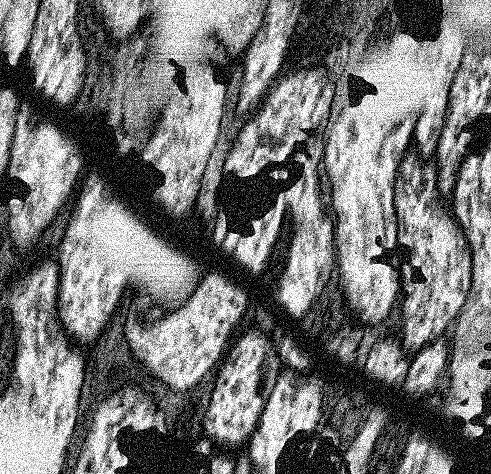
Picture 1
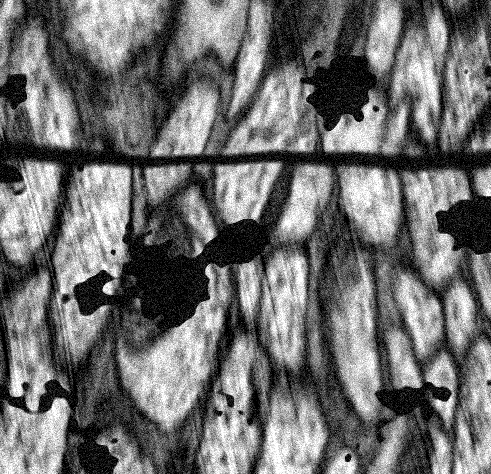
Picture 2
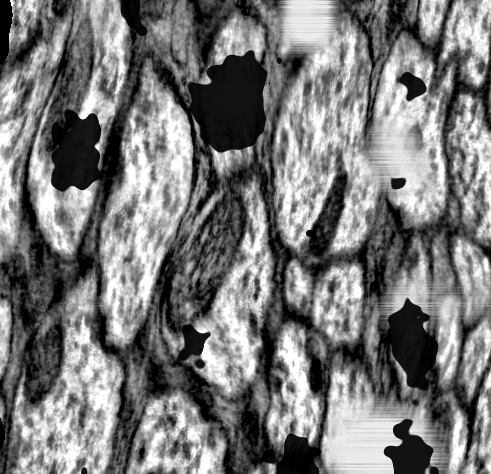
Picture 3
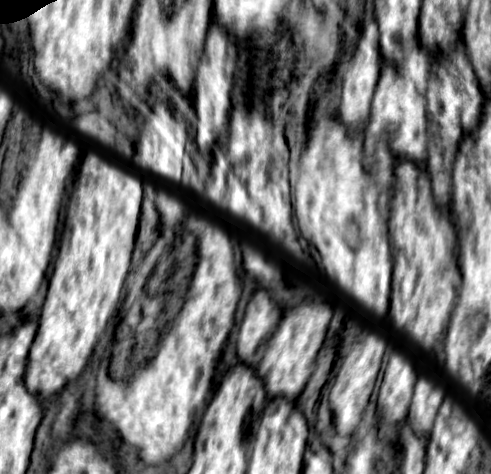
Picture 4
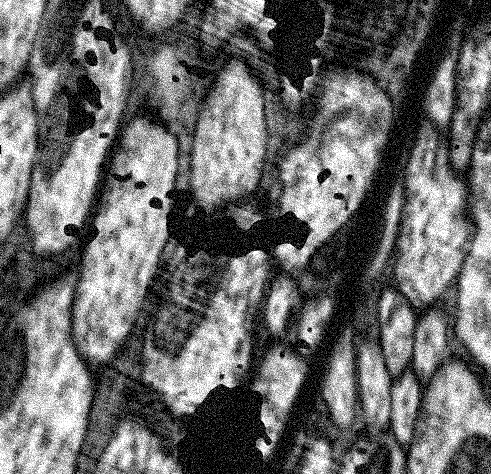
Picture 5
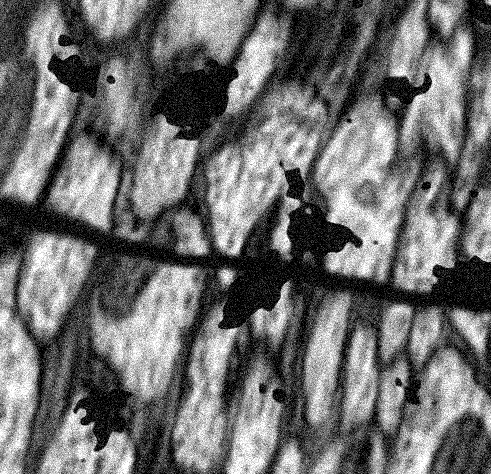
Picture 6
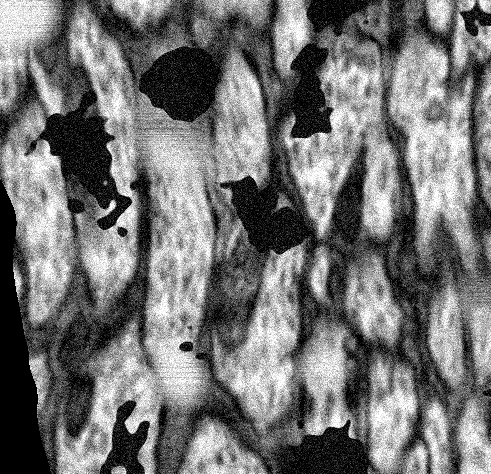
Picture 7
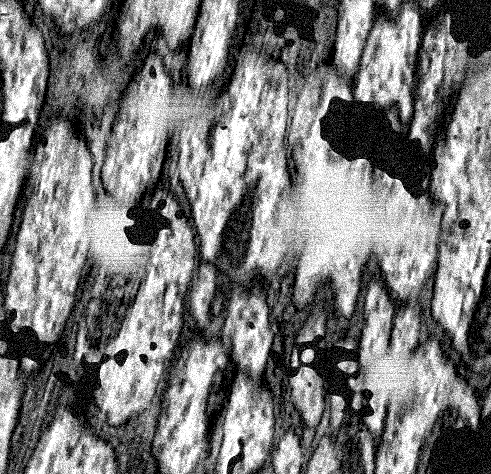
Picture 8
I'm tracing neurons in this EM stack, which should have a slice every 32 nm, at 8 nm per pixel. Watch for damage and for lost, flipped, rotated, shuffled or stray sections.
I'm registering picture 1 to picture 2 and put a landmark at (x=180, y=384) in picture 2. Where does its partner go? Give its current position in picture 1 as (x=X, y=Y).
(x=195, y=355)

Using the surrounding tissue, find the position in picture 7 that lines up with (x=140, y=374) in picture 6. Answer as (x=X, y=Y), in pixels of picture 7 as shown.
(x=259, y=397)

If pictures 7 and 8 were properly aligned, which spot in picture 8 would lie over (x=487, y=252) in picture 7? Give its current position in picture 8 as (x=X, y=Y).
(x=365, y=295)

